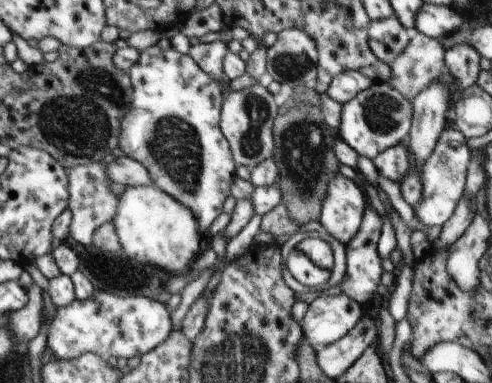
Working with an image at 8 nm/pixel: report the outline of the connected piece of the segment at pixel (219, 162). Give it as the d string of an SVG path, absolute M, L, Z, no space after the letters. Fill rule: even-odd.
M157 45L140 52L139 60L128 70L133 87L130 110L122 118L119 144L125 156L138 160L147 167L153 177L153 186L176 198L194 214L200 233L207 231L211 223L223 212L223 202L230 195L230 186L236 177L237 167L229 141L221 132L220 110L222 94L229 90L231 80L218 81L207 74L191 58L182 55L172 46L167 50Z

